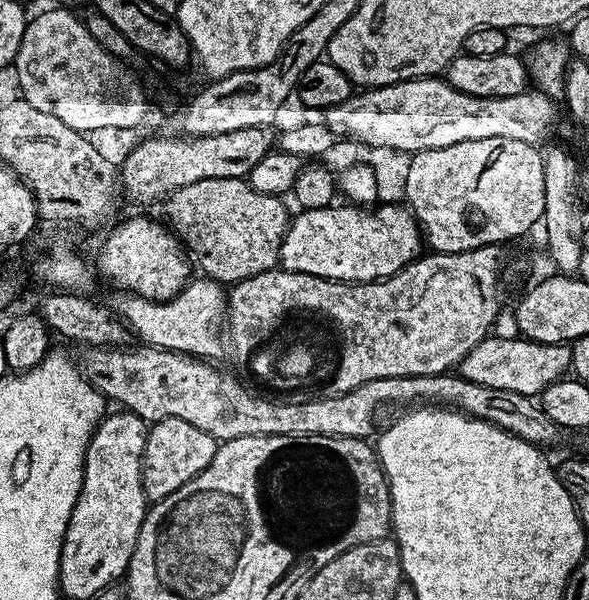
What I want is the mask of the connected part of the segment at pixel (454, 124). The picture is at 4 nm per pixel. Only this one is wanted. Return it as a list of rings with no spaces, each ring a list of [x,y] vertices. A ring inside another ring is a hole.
[[[441,77],[408,79],[386,87],[355,93],[347,101],[323,111],[323,122],[334,136],[346,135],[369,147],[416,153],[459,145],[459,141],[483,141],[483,137],[511,137],[534,145],[553,131],[557,107],[552,98],[536,89],[527,89],[515,97],[471,97],[459,93]]]

